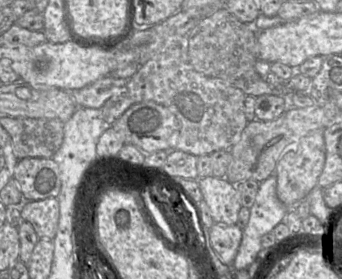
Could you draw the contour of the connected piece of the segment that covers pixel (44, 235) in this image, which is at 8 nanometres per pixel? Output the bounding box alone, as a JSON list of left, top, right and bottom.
[21,197,60,240]

